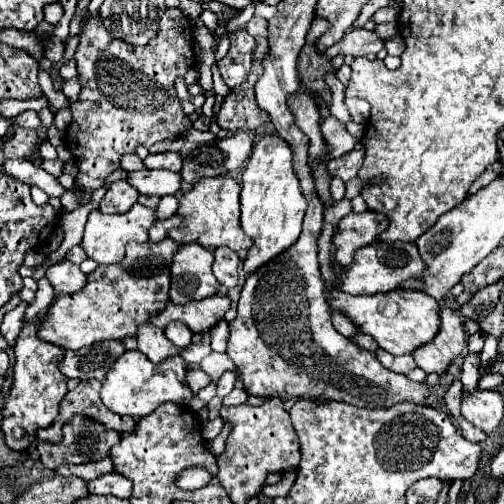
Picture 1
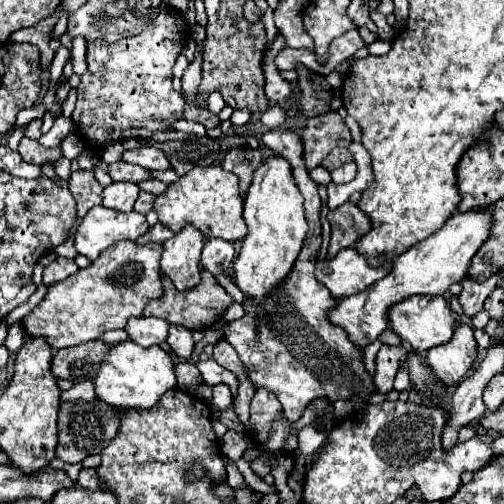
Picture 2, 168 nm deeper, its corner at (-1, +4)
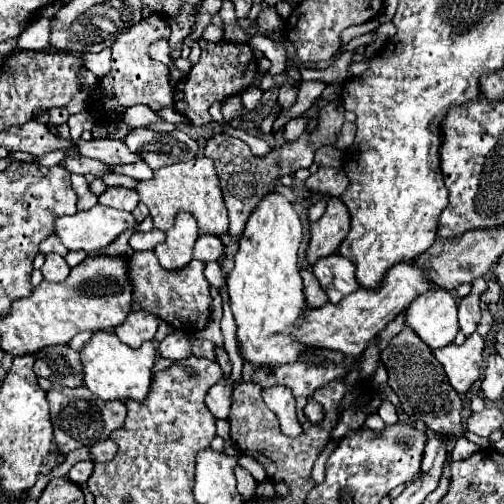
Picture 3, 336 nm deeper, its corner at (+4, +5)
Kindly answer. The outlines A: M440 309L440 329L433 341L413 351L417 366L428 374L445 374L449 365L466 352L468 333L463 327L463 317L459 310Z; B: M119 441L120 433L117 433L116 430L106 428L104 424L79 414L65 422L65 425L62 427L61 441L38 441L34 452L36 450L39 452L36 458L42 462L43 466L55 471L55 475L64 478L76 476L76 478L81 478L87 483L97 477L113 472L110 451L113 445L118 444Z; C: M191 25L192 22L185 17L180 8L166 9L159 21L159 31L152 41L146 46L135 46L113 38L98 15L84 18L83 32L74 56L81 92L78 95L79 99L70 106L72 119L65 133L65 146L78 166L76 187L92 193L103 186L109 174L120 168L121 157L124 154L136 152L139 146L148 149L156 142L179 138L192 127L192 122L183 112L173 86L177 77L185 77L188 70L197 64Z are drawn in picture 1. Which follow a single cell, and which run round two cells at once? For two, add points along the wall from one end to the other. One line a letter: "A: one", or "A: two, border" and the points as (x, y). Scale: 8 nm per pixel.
A: one
B: two, border (109, 456), (106, 455), (101, 459), (82, 463), (66, 462), (59, 465), (55, 470)
C: one

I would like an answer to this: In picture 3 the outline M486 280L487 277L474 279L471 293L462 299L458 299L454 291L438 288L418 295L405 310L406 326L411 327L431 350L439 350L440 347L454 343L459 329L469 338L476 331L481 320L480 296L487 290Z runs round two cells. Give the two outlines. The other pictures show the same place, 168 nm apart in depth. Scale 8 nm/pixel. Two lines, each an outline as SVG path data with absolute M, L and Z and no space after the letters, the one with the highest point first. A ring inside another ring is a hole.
M487 277L476 278L472 281L472 291L466 297L458 300L458 321L460 330L465 337L469 338L476 331L481 320L482 310L480 296L487 290Z
M430 289L425 291L422 295L418 295L412 303L409 304L405 310L406 326L411 327L417 336L431 350L439 350L440 347L445 347L450 343L454 343L457 332L460 329L458 321L458 298L454 291L446 289Z

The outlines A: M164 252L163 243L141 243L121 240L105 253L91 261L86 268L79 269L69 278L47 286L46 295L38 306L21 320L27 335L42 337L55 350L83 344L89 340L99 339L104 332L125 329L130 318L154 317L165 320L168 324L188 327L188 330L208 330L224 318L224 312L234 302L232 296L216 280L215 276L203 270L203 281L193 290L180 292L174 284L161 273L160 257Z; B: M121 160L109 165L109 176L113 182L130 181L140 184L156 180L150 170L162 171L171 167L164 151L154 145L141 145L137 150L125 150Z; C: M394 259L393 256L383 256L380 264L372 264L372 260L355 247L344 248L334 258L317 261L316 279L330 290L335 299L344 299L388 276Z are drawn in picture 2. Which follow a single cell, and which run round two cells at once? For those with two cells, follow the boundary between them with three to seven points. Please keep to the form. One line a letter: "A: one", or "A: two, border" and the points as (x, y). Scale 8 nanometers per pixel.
A: two, border (164, 276), (161, 279), (163, 294), (151, 300), (144, 307), (142, 310), (143, 315)
B: two, border (122, 161), (141, 165), (149, 170)
C: one

